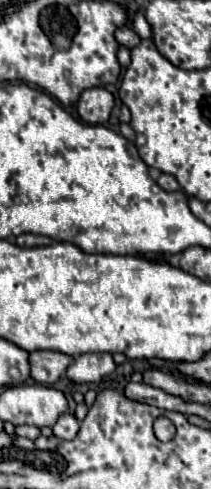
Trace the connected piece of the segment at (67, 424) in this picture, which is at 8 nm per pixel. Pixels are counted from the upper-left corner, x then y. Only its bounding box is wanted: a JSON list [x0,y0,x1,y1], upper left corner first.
[52,413,80,439]

